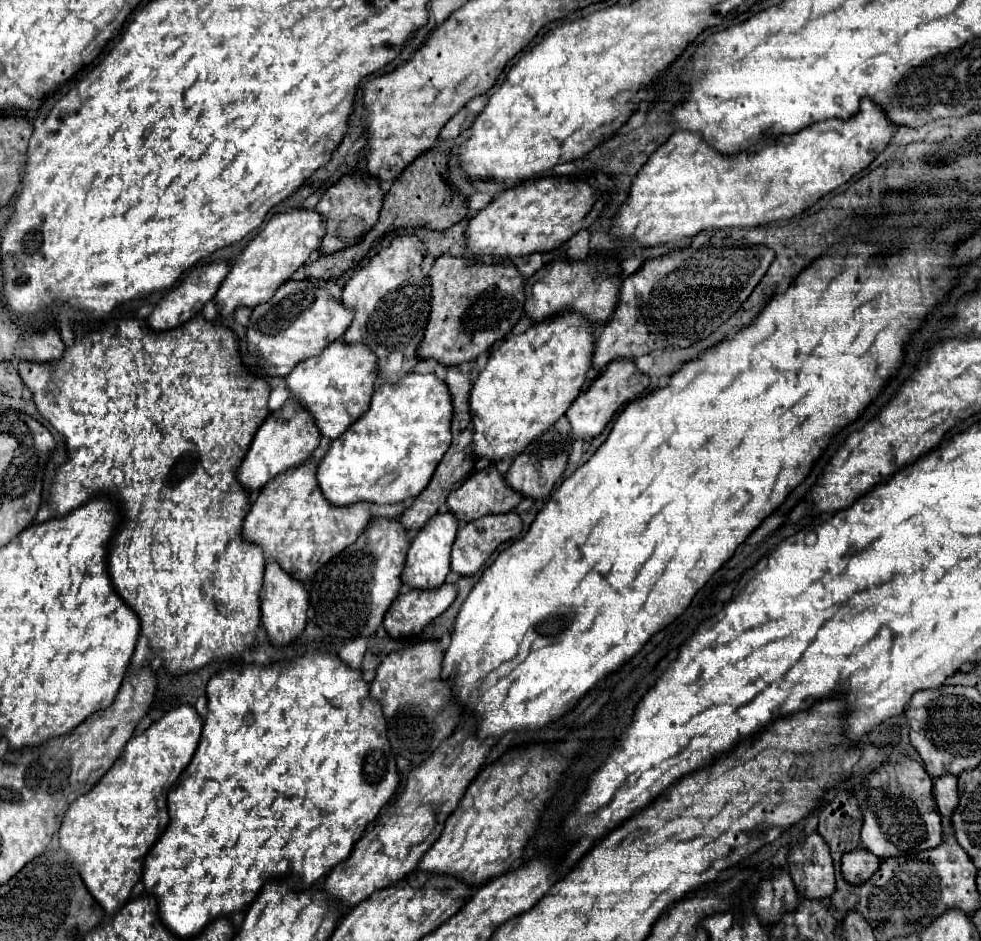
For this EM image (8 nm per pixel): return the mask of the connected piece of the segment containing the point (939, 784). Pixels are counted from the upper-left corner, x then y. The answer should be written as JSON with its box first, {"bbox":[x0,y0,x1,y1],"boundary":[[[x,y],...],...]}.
{"bbox":[933,773,959,815],"boundary":[[[947,773],[939,779],[935,779],[933,795],[935,795],[935,803],[939,805],[939,813],[951,815],[951,811],[957,805],[957,799],[959,799],[957,797],[957,777]]]}

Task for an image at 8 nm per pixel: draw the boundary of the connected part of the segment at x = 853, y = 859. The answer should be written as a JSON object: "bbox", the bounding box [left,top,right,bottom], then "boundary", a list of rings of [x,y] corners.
{"bbox":[841,847,881,885],"boundary":[[[857,847],[849,853],[843,855],[841,859],[841,871],[843,871],[843,877],[853,883],[853,885],[859,885],[863,881],[867,881],[875,869],[879,867],[881,859],[877,855],[873,855],[871,851],[867,851],[865,847]]]}

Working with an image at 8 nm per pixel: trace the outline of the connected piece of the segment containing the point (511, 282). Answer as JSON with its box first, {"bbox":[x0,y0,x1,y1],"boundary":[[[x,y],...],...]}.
{"bbox":[417,253,525,367],"boundary":[[[445,253],[433,263],[429,281],[431,311],[425,335],[417,347],[421,361],[435,359],[443,367],[475,361],[481,353],[489,351],[495,341],[503,339],[523,315],[525,279],[511,261],[497,265]]]}

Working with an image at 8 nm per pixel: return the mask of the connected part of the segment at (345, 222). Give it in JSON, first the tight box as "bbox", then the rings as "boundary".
{"bbox":[315,175,383,255],"boundary":[[[345,175],[333,187],[329,187],[327,193],[321,197],[321,201],[315,207],[315,211],[327,223],[327,233],[321,241],[319,253],[331,255],[331,253],[347,249],[351,245],[357,245],[365,237],[365,233],[371,231],[371,227],[375,225],[375,221],[379,217],[381,201],[383,201],[383,191],[379,189],[379,179],[367,177],[367,183],[365,183],[363,177],[357,179],[353,175]]]}

